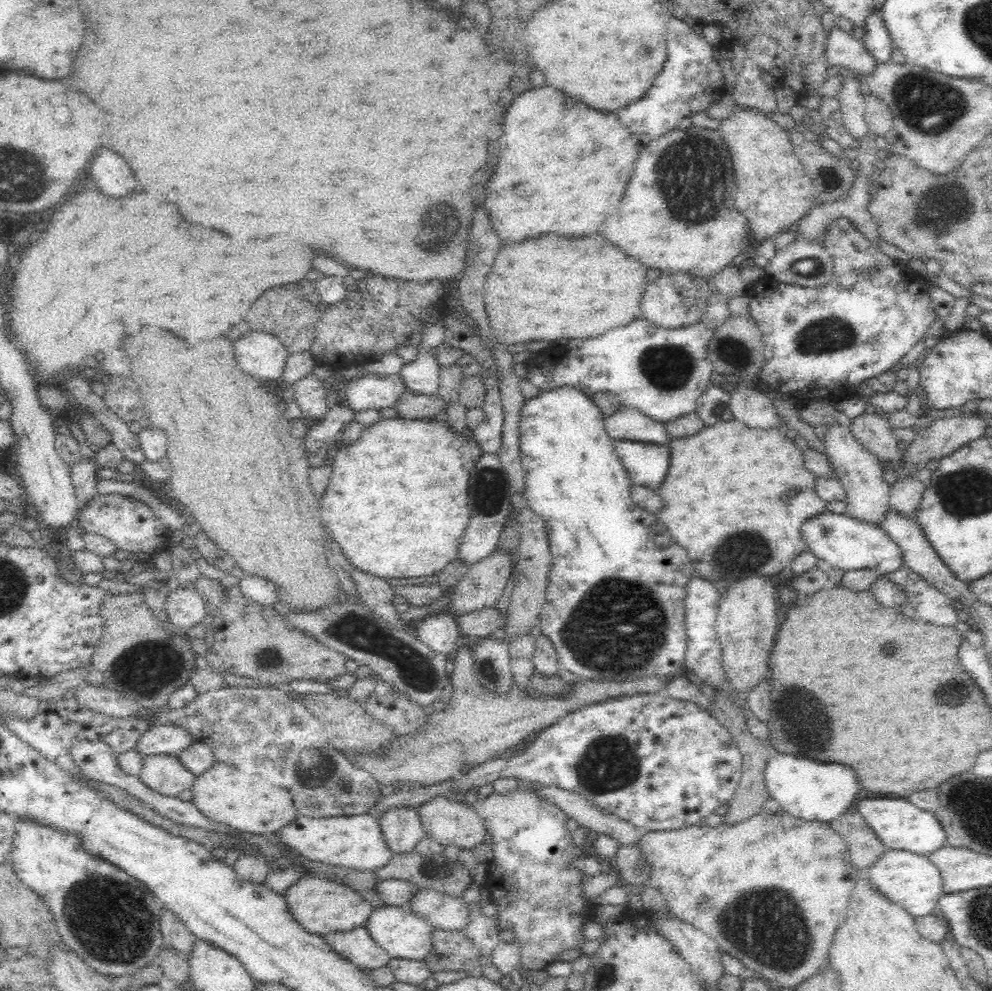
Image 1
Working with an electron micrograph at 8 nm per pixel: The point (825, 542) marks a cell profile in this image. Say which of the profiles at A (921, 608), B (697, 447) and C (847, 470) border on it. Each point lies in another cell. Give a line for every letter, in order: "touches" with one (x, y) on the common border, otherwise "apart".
A: touches (891, 571)
B: touches (801, 525)
C: touches (861, 520)

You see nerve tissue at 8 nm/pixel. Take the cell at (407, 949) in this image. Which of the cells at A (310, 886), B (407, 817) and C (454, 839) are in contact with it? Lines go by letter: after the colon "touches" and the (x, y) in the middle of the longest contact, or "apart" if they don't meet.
A: touches (367, 916)
B: apart
C: apart

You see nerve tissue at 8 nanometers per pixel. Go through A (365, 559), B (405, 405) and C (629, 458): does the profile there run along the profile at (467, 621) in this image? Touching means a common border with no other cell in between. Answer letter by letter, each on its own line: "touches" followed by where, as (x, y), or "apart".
A: apart
B: apart
C: apart

